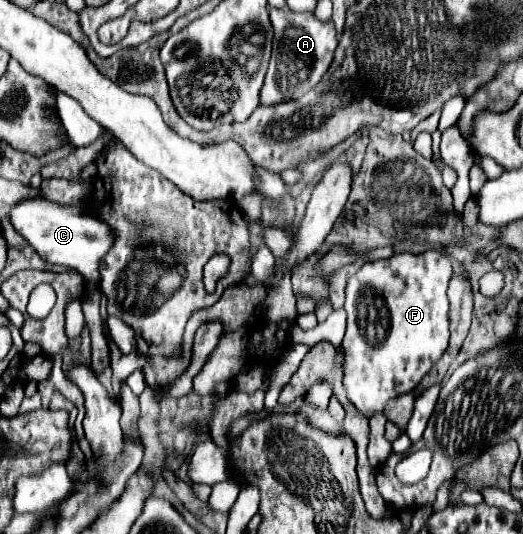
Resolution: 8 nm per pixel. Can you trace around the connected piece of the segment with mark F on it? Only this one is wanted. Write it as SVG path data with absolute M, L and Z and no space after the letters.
M429 249L423 253L399 253L393 255L391 259L379 259L379 261L369 261L365 263L349 281L347 281L347 289L345 289L345 311L347 311L347 333L343 339L343 387L347 393L347 399L365 415L377 413L381 411L389 399L395 399L403 393L409 393L415 389L415 385L427 375L427 371L433 367L433 363L445 353L447 349L447 341L449 341L449 299L447 299L447 285L449 279L453 275L451 269L451 259L439 251L439 249Z

